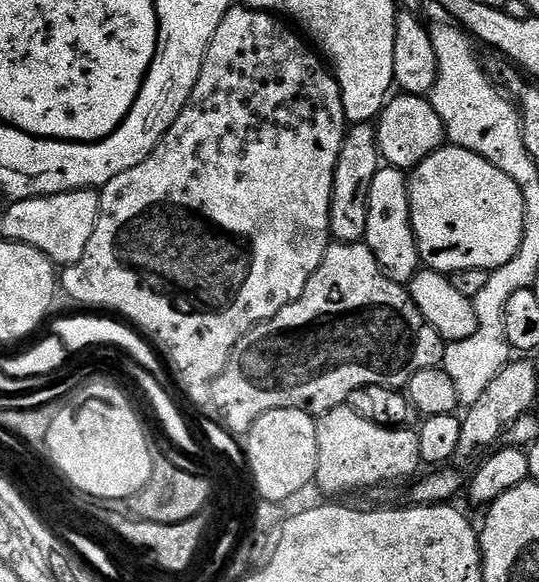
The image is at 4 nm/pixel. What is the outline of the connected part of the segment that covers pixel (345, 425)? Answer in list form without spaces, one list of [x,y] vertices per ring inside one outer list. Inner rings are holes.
[[[347,406],[323,413],[317,419],[316,433],[318,434],[318,470],[314,484],[324,492],[352,492],[355,488],[367,490],[377,486],[388,486],[391,480],[400,480],[403,476],[415,477],[416,467],[421,467],[422,464],[418,450],[418,435],[415,431],[404,426],[383,428],[362,418],[362,414]]]

